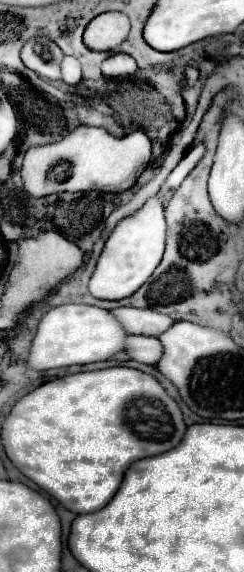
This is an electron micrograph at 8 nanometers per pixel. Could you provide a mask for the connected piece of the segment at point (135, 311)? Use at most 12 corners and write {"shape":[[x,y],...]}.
{"shape":[[116,308],[128,334],[160,336],[176,320],[146,308]]}

